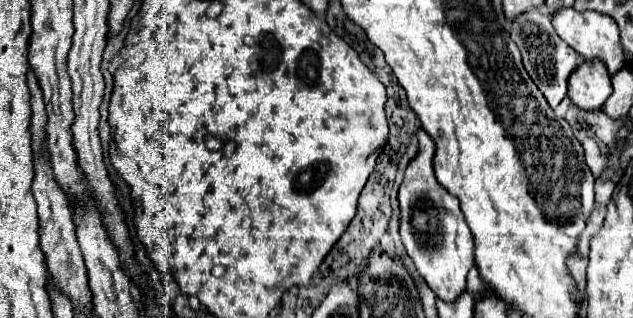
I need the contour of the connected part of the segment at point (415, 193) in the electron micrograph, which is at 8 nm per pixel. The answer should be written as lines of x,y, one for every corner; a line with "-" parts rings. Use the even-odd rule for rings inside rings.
420,130
418,132
420,150
416,158
408,164
404,182
400,184
398,200
400,200
400,236
408,256
414,260
418,274
432,288
436,298
444,302
456,302
460,294
466,290
466,274
474,264
474,242
470,228
466,226
464,214
460,210
458,198
450,192
442,190
434,178
432,158
434,158
434,142
432,138

